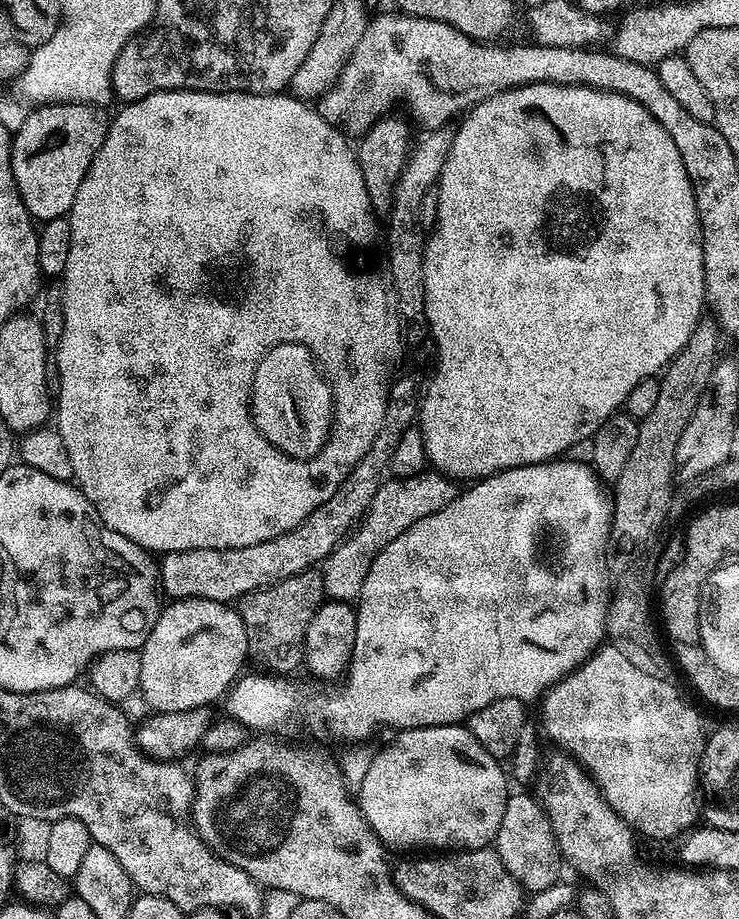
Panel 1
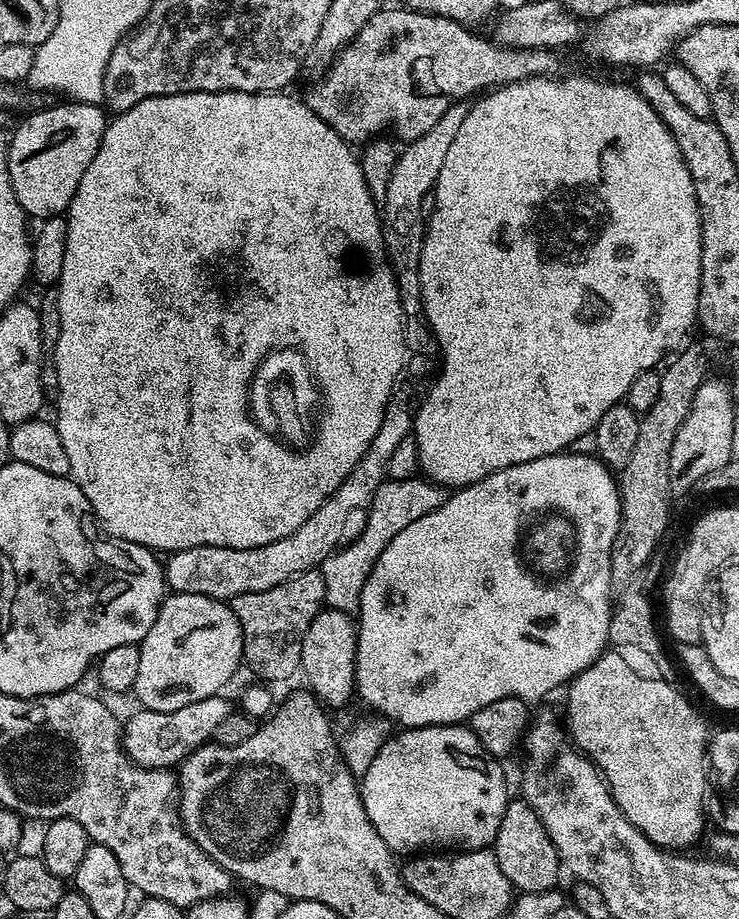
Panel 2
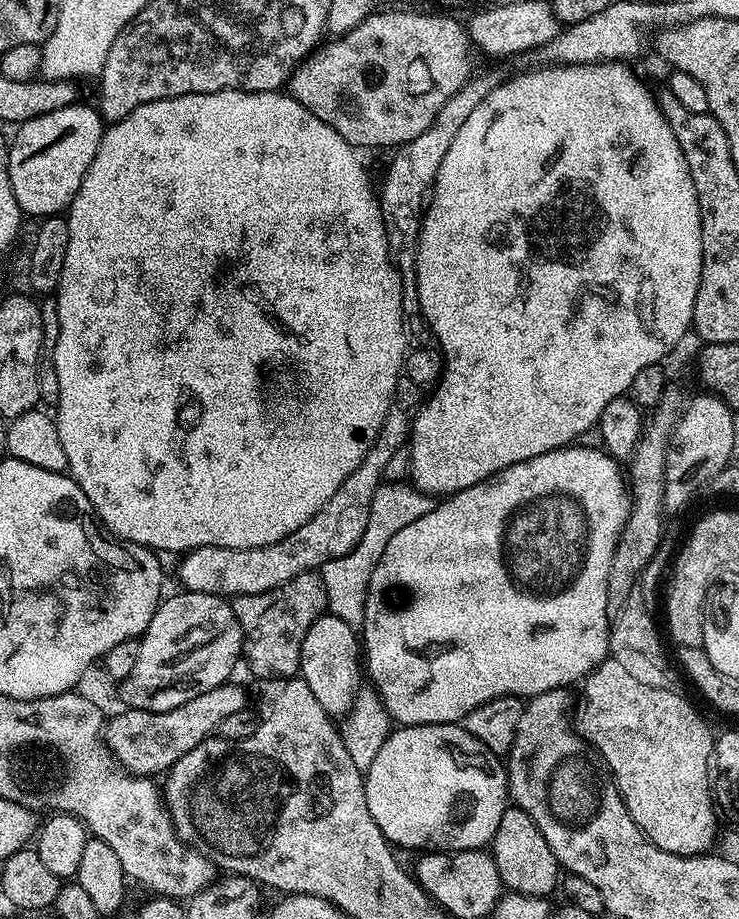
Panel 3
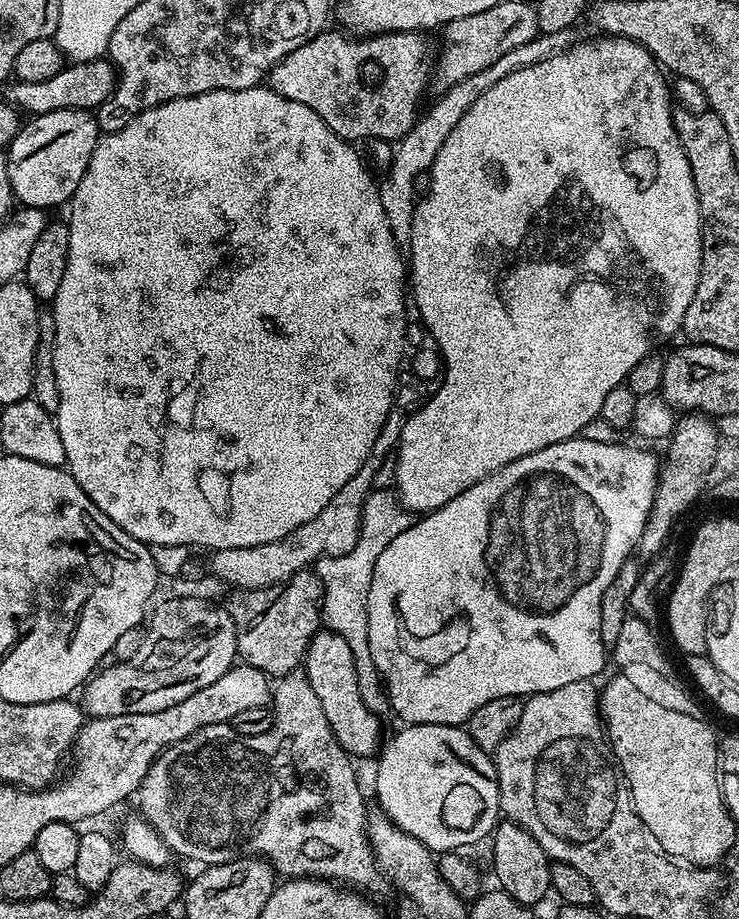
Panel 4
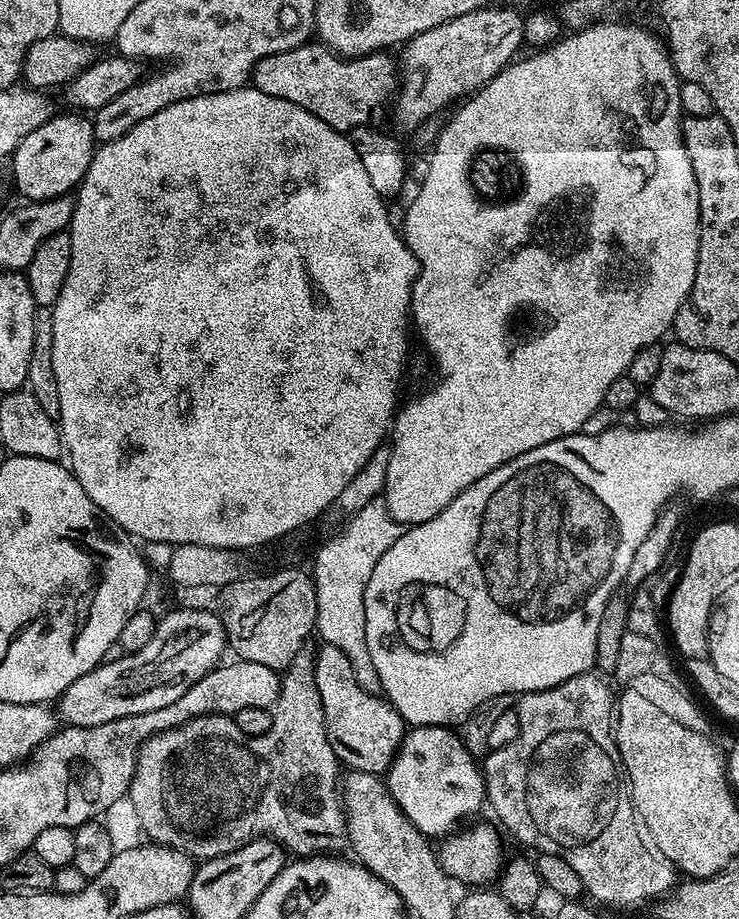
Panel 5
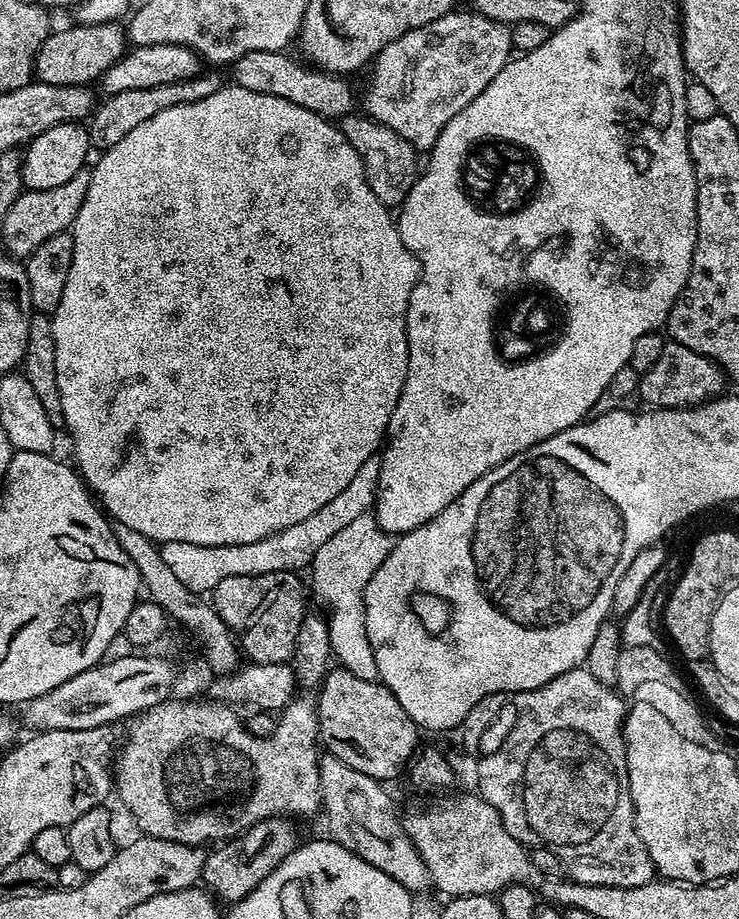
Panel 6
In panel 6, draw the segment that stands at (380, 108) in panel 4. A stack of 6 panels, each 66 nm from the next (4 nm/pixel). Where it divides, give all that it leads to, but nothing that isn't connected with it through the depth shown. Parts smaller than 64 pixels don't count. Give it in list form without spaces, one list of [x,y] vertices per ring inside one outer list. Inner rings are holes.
[[[254,50],[250,54],[242,54],[242,58],[231,61],[231,83],[235,87],[254,90],[258,94],[286,98],[286,102],[294,102],[325,118],[339,118],[353,111],[352,88],[344,81],[347,79],[343,75],[317,70],[299,59],[296,61],[294,57],[287,56],[288,54],[284,50]]]

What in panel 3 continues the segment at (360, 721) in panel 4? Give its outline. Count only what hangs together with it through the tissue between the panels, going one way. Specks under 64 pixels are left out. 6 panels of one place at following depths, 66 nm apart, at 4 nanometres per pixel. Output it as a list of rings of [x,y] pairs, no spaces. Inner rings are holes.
[[[331,614],[319,616],[302,638],[299,675],[314,698],[333,718],[344,718],[352,709],[354,694],[362,683],[362,644],[355,629]]]

